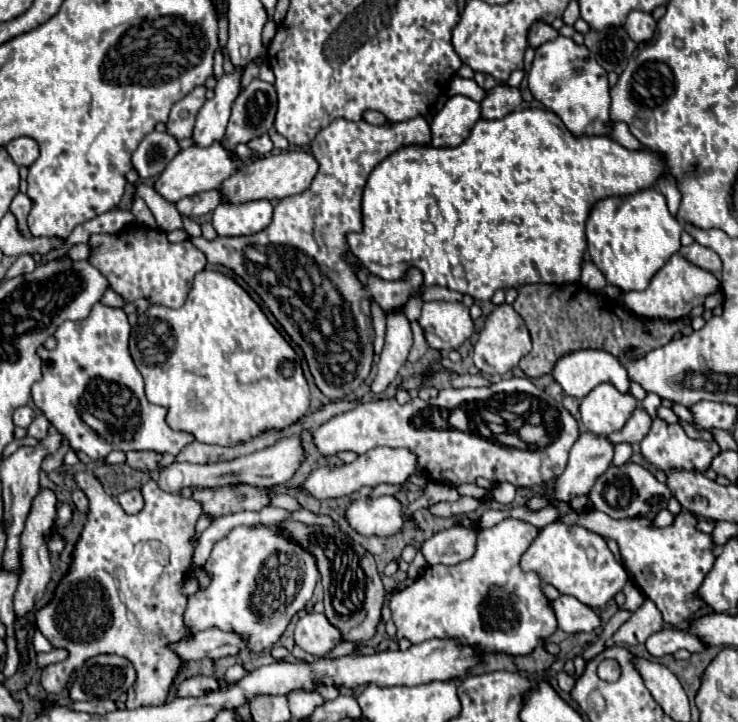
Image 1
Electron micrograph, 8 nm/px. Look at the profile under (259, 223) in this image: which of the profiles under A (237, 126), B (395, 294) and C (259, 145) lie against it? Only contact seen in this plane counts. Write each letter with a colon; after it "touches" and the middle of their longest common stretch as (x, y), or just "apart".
A: apart
B: touches (251, 234)
C: apart

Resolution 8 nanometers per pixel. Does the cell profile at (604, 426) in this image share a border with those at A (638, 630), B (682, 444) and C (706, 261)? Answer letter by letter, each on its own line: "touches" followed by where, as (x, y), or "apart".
A: apart
B: apart
C: apart

